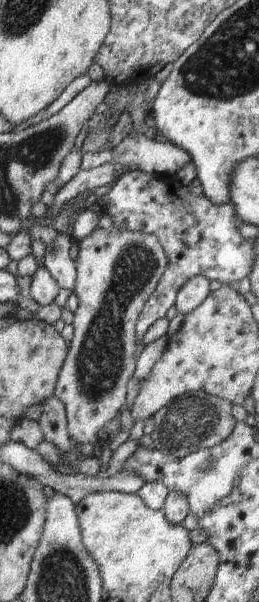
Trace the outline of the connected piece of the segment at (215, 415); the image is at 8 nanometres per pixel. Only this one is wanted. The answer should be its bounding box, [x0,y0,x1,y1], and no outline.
[150,391,237,459]

